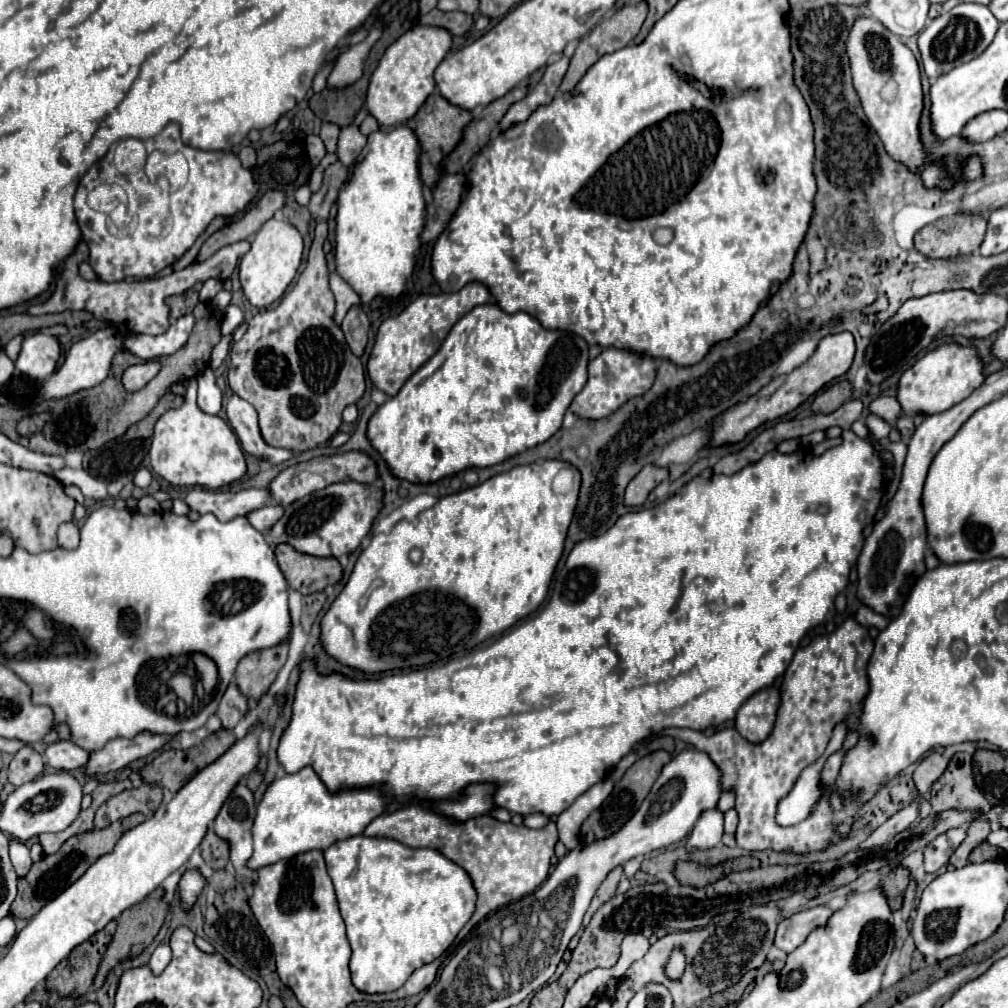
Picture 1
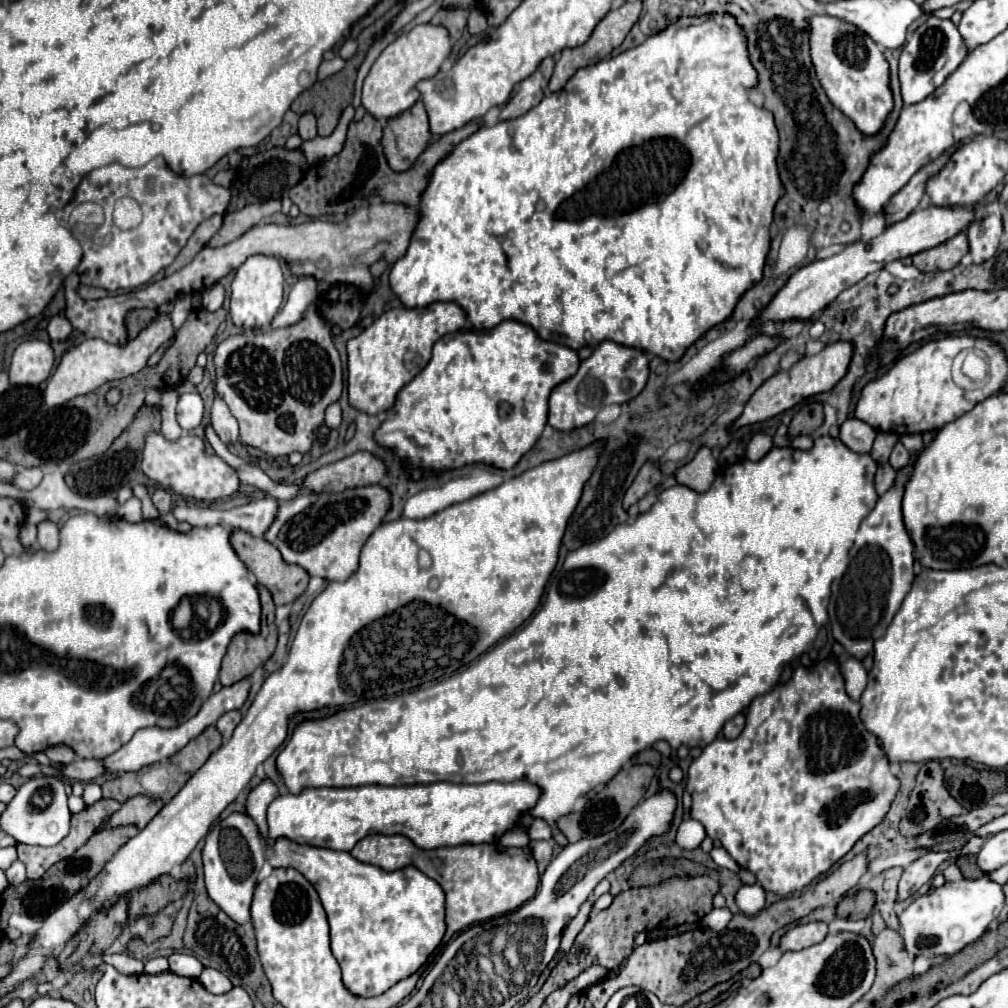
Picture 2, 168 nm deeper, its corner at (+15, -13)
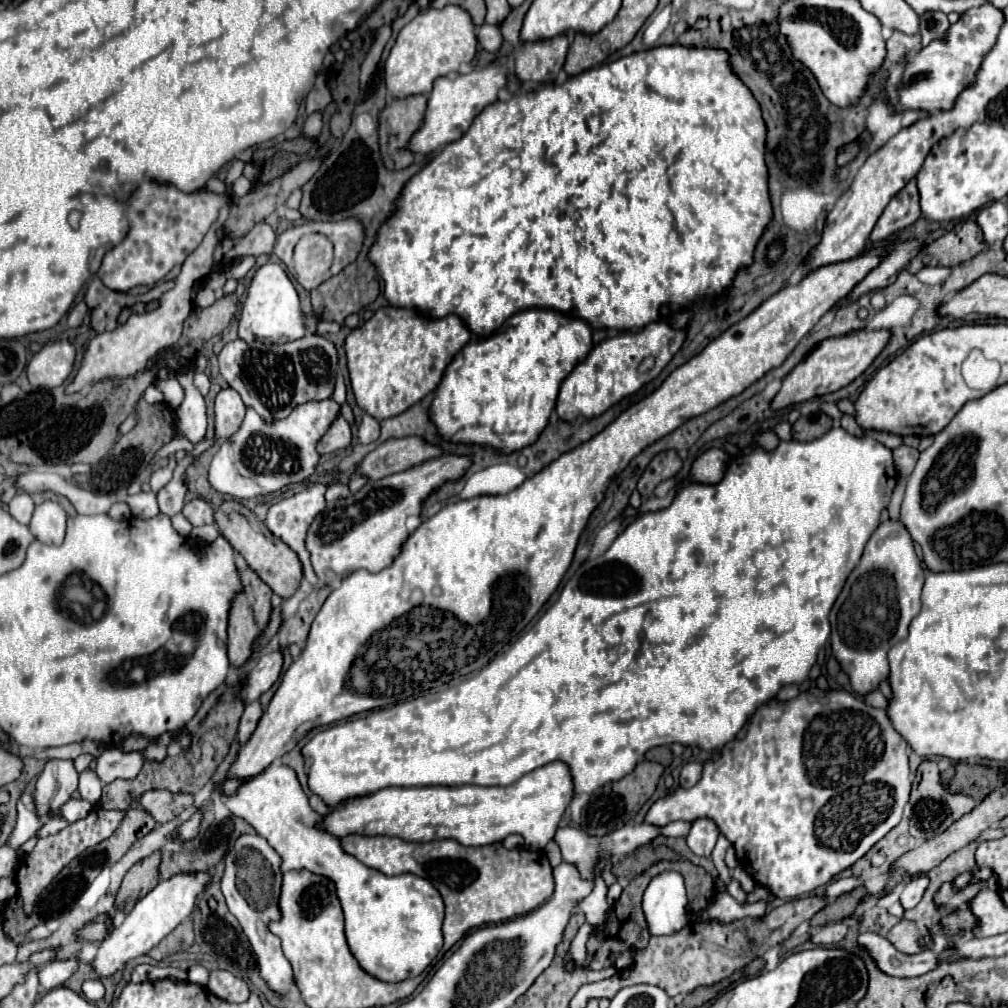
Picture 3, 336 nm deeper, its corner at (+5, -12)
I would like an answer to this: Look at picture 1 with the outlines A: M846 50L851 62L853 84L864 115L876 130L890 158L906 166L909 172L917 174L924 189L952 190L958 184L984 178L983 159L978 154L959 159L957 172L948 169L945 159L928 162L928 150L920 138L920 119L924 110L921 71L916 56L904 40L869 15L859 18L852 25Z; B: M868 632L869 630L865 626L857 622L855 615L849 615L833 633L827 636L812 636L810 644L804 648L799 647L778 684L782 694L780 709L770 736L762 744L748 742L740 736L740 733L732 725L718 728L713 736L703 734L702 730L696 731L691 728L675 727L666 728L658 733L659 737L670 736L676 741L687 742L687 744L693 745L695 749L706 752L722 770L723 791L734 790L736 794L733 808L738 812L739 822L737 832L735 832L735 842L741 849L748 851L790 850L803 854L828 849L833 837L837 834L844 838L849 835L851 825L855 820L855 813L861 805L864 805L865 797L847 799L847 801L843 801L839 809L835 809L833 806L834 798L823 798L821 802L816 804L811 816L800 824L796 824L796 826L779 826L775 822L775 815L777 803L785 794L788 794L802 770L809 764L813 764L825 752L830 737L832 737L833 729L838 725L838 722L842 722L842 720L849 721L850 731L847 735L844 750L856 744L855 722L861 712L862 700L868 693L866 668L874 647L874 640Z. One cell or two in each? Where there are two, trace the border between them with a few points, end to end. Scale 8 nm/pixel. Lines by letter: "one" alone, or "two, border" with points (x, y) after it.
A: one
B: one

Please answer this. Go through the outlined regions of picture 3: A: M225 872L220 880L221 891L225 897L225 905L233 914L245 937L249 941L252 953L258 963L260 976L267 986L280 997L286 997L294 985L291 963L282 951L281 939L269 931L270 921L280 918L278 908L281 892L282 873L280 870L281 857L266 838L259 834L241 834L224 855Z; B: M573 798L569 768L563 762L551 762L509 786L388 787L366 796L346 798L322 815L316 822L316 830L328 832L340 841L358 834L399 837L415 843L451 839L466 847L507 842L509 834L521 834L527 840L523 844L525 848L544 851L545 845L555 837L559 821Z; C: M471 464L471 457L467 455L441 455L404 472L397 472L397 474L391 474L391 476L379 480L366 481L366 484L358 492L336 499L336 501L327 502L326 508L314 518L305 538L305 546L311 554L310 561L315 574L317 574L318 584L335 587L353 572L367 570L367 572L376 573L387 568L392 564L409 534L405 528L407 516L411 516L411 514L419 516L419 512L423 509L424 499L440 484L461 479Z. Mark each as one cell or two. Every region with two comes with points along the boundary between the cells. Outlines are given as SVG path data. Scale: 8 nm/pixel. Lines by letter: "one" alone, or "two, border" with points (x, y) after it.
A: one
B: one
C: one

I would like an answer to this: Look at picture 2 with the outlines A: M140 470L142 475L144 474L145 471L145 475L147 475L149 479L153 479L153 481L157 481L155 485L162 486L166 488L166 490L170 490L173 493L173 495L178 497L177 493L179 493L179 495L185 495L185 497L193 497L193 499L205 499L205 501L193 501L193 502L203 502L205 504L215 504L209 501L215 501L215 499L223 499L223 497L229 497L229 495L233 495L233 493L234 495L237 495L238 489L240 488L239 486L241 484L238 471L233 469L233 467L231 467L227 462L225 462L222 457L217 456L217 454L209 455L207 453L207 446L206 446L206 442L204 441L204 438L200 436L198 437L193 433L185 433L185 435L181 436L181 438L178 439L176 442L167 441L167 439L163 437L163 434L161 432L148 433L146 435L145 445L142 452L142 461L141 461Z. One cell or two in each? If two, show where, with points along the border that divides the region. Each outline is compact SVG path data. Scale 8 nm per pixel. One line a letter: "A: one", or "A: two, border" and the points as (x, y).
A: one

